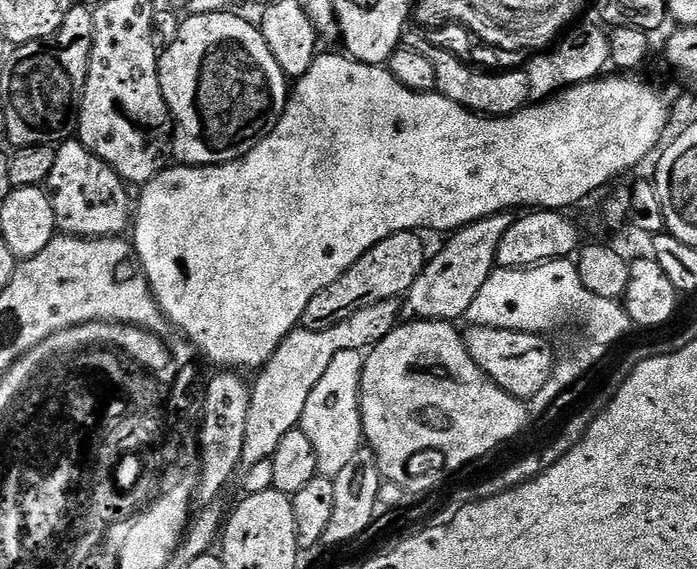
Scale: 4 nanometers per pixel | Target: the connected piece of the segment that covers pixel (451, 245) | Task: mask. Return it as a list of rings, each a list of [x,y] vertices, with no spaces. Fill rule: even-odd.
[[[498,212],[458,228],[436,253],[429,255],[422,269],[402,296],[402,316],[409,320],[446,320],[456,322],[463,317],[474,296],[494,269],[496,246],[512,224],[508,212]]]

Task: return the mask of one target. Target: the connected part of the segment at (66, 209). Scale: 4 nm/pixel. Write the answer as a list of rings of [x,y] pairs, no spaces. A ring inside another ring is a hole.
[[[78,142],[64,144],[50,156],[46,193],[54,228],[65,236],[115,236],[125,231],[124,212],[120,209],[122,181],[111,168]]]

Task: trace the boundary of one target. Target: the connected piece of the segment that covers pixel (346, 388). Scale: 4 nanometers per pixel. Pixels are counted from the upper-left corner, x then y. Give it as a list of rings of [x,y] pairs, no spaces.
[[[355,352],[334,354],[332,360],[325,365],[323,372],[316,377],[316,385],[308,392],[306,402],[302,406],[298,428],[309,439],[313,454],[316,456],[317,465],[332,464],[331,466],[339,466],[345,463],[346,458],[351,457],[348,455],[355,450],[356,443],[361,443],[362,429],[358,413],[358,381],[361,367],[361,357]]]

